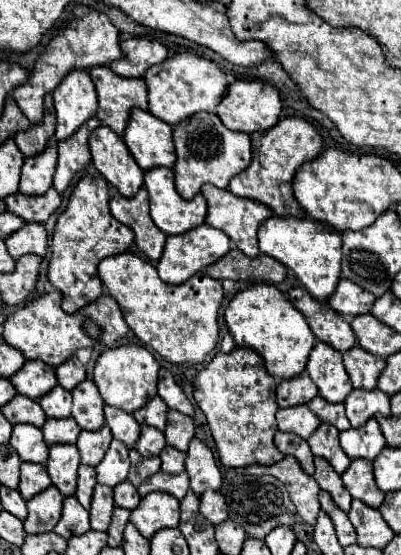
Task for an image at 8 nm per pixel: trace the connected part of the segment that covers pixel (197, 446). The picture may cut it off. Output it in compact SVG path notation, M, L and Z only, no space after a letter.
M196 437L186 453L186 473L190 475L190 487L196 491L196 495L202 495L206 489L220 489L222 485L222 475L216 467L214 453Z

